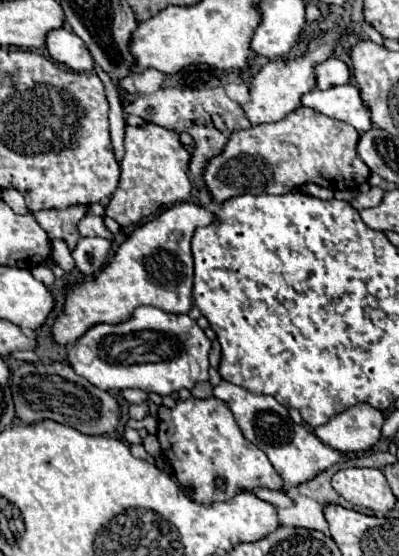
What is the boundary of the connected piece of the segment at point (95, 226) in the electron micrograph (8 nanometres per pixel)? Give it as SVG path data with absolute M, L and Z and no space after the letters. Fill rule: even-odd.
M84 216L78 222L78 232L80 232L80 236L102 236L102 238L114 240L114 236L102 224L102 216Z

